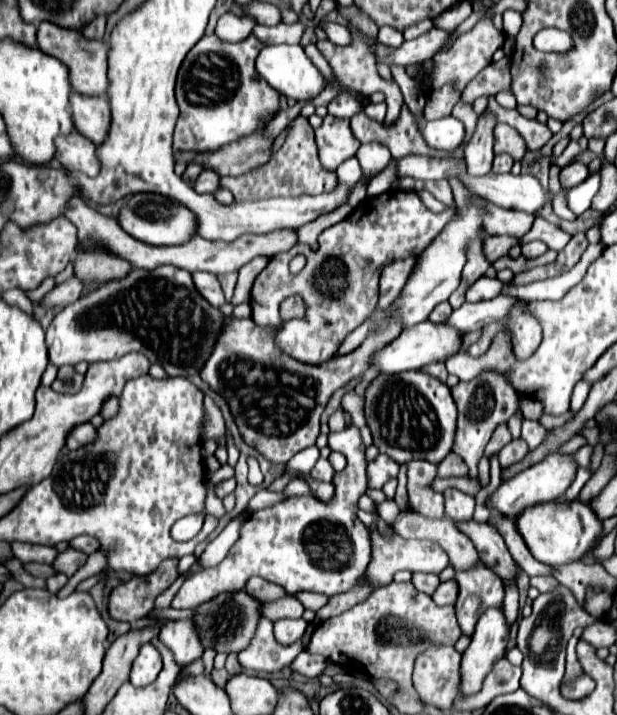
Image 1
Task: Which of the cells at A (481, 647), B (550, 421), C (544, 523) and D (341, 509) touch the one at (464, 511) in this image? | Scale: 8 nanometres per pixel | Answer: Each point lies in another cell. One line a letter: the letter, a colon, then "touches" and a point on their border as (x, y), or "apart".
A: apart
B: apart
C: apart
D: apart

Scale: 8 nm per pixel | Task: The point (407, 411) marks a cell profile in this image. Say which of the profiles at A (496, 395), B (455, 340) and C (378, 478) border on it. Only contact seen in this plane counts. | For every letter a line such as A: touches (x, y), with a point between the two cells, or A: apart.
A: touches (456, 418)
B: touches (401, 372)
C: touches (391, 457)

